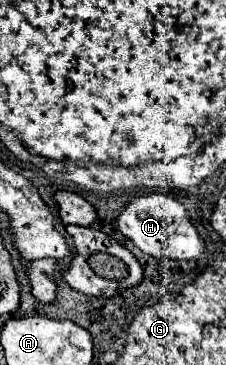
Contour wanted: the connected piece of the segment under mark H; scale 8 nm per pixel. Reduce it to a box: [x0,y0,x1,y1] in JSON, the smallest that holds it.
[116,192,204,260]

